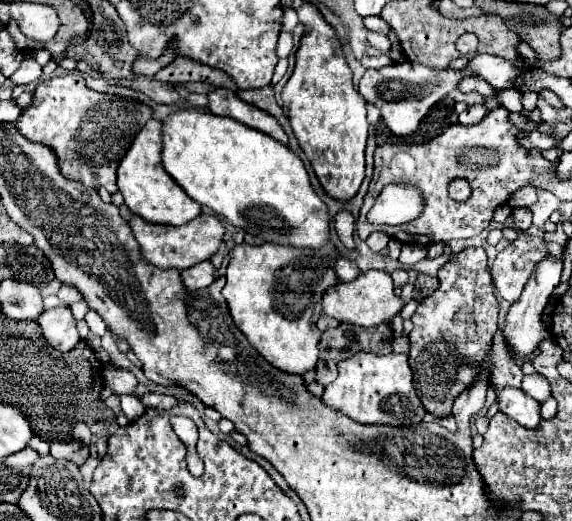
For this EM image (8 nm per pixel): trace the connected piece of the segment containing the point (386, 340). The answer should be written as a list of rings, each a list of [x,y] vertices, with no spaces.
[[[341,324],[339,328],[325,330],[319,344],[317,362],[317,382],[327,386],[337,378],[337,362],[353,356],[355,352],[389,354],[393,342],[393,332],[387,324],[377,328],[359,328],[353,324]]]

